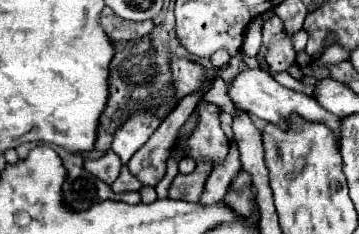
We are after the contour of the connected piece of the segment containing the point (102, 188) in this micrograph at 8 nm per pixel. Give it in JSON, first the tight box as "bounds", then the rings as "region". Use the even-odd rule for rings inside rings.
{"bounds":[54,146,122,210],"region":[[[54,146],[56,154],[62,158],[68,176],[62,188],[64,204],[72,210],[84,210],[100,200],[120,200],[122,194],[114,194],[112,188],[104,182],[100,182],[96,176],[84,170],[84,160],[80,154],[68,154],[64,148]]]}

